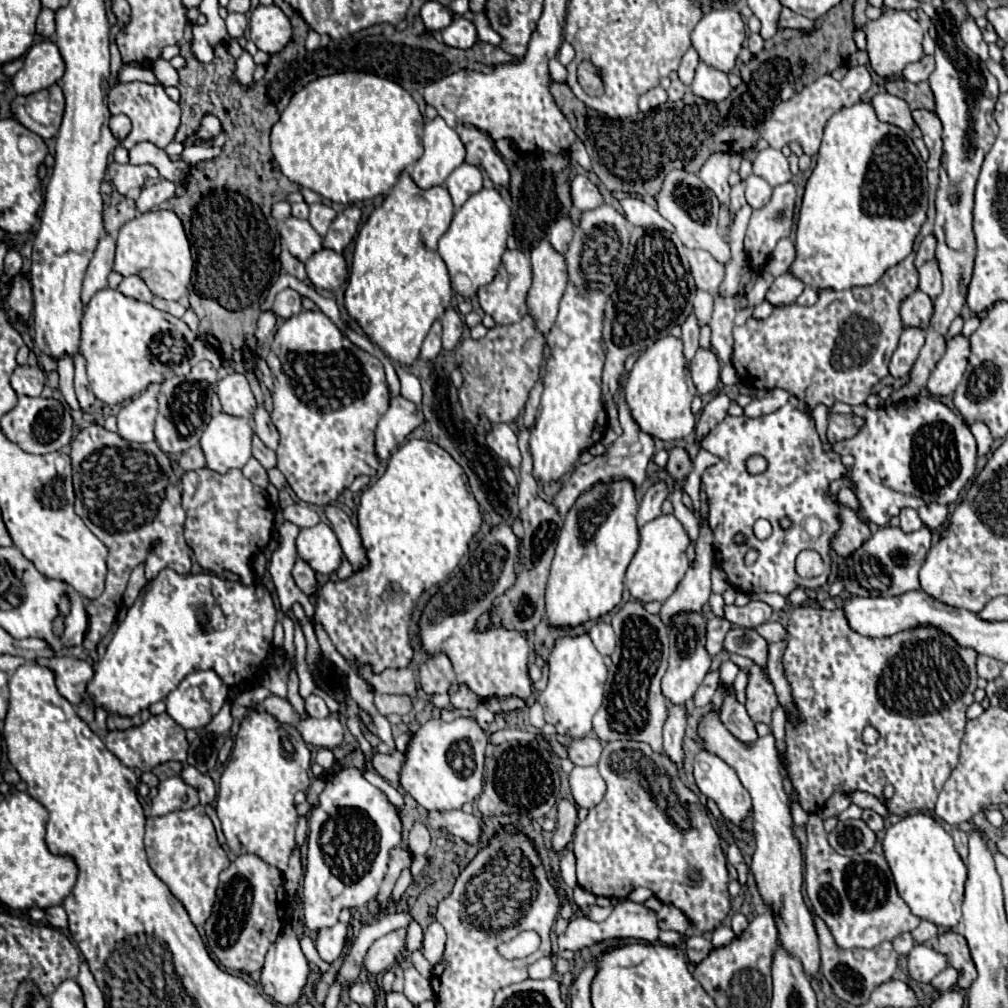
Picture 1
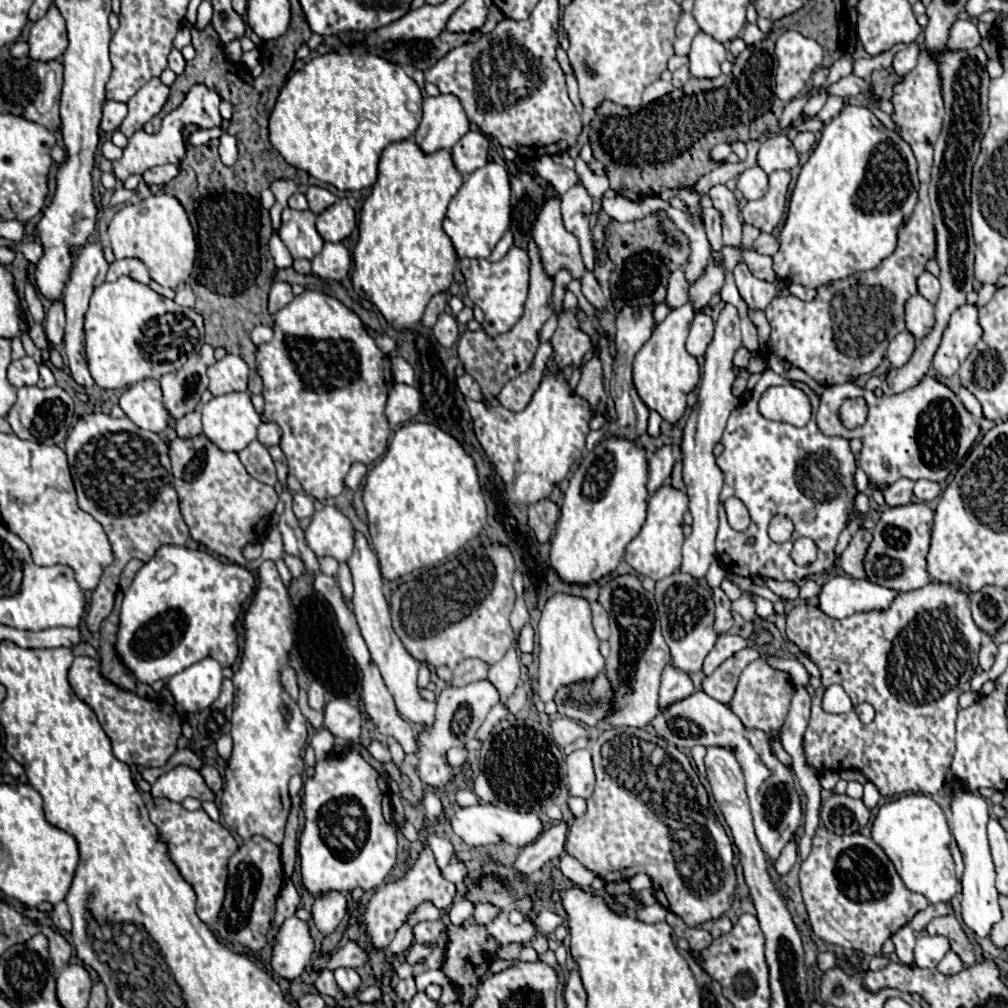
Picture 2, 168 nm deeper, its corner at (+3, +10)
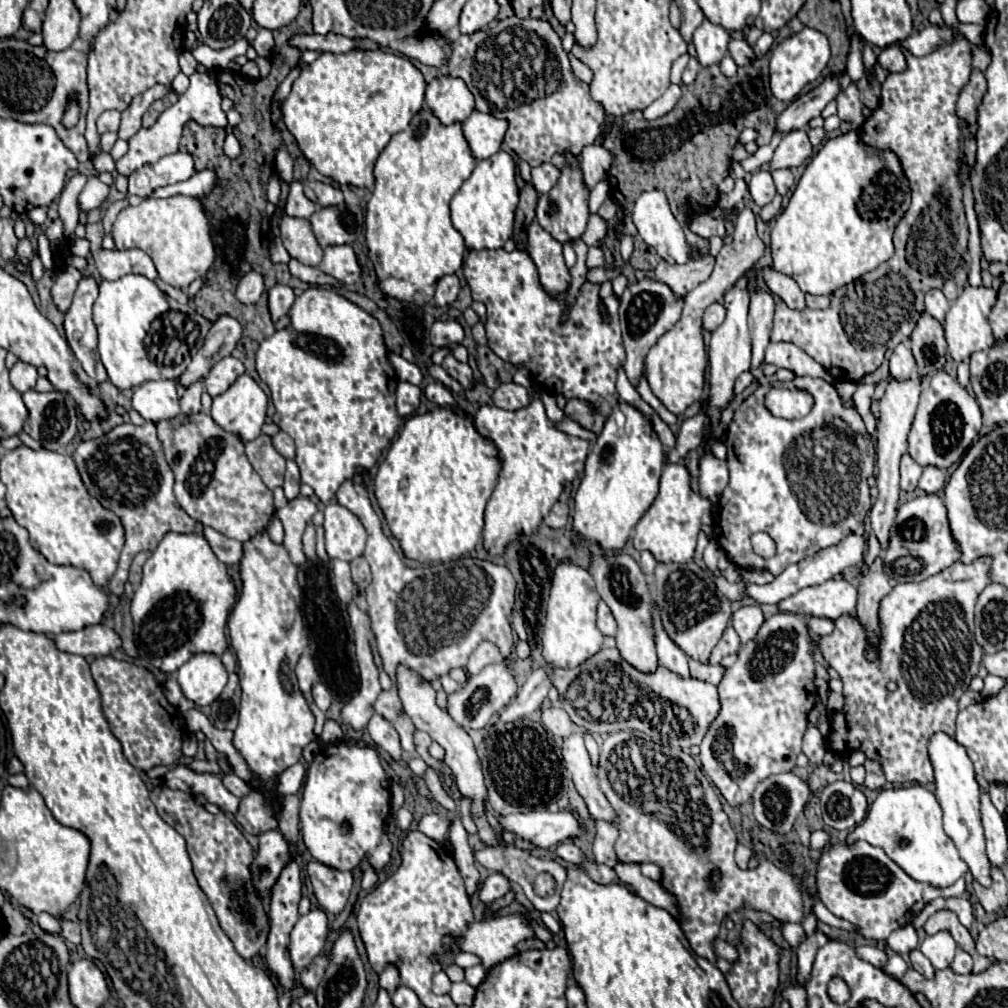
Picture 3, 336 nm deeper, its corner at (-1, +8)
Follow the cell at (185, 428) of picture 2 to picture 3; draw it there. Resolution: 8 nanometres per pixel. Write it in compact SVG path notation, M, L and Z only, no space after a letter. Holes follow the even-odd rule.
M196 382L192 384L190 388L186 388L182 392L182 398L180 398L180 416L188 416L188 414L198 414L202 410L202 404L200 404L200 394L202 394L202 382Z

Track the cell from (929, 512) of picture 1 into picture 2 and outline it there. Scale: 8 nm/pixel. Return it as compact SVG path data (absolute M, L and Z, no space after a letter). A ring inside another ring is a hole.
M916 480L916 484L914 484L914 494L922 502L934 500L940 492L942 492L940 484L938 482L932 482L932 480Z

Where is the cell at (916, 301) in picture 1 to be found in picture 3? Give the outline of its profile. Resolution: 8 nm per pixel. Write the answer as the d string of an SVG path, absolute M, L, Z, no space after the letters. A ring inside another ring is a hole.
M922 312L912 332L912 354L918 364L918 374L928 376L940 370L946 362L944 328L928 312Z

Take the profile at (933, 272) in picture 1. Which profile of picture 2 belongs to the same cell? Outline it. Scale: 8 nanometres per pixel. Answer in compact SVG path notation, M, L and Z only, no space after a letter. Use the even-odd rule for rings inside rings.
M922 272L920 280L918 280L918 292L928 300L928 302L936 302L938 294L940 294L940 282L936 276L932 276L930 272Z

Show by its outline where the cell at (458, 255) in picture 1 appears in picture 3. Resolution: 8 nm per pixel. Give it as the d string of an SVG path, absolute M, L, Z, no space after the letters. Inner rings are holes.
M496 152L492 158L480 160L470 178L454 194L450 202L452 224L462 234L470 250L496 250L513 234L514 210L518 204L516 164L508 152Z

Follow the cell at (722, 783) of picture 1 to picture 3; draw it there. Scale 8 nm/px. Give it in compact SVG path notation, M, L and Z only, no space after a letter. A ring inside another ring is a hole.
M790 612L774 614L762 624L756 638L740 648L736 664L728 668L724 680L718 684L718 694L722 702L720 714L712 722L706 738L700 744L702 772L716 784L716 788L730 806L736 808L748 802L760 780L772 774L790 772L794 768L796 756L800 754L808 712L814 708L816 702L816 686L812 684L812 678L814 678L812 644L808 636L806 618L800 614Z

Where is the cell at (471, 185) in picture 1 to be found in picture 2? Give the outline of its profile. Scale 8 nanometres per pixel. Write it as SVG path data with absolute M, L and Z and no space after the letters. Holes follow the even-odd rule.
M468 130L452 148L454 164L460 174L472 174L488 162L488 138L478 130Z

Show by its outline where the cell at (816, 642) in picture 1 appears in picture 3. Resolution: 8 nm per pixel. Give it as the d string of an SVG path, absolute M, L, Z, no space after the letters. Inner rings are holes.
M988 558L974 560L972 564L954 562L948 570L934 574L918 584L896 584L894 590L882 598L878 620L880 620L880 642L878 642L878 658L876 662L868 662L868 634L862 628L858 616L842 616L834 620L834 632L828 636L820 636L818 648L824 660L840 674L844 684L844 708L832 712L830 716L830 734L826 738L826 748L838 756L848 758L854 750L866 754L868 760L876 760L888 782L892 784L932 784L934 770L928 758L928 738L936 734L936 730L954 736L956 734L956 716L958 716L958 700L954 690L968 688L972 680L972 664L974 674L982 658L980 644L974 636L974 604L984 586L990 584L988 576ZM894 682L896 690L888 692L888 684Z

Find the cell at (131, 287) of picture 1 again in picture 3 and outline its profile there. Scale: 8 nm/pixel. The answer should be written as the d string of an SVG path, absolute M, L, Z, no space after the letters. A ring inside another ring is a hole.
M98 250L94 260L104 280L118 280L126 274L142 274L150 280L158 276L152 258L142 250Z

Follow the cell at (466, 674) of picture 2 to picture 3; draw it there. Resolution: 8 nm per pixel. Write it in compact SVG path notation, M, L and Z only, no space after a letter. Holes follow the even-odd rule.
M482 642L482 644L472 652L472 656L470 656L468 664L466 664L466 672L468 672L468 674L478 674L484 666L496 664L496 662L502 662L502 660L504 660L504 658L500 656L500 652L498 652L498 648L496 648L494 644Z

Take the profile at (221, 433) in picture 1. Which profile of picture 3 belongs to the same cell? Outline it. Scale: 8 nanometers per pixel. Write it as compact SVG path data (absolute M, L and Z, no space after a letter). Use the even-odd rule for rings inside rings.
M242 374L224 394L214 398L210 416L222 430L236 434L242 442L250 442L262 434L266 404L264 390L248 374Z

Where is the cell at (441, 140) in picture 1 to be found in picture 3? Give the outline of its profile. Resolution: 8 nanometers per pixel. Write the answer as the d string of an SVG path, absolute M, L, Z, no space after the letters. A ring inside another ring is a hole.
M442 74L426 86L426 106L446 124L462 124L474 110L474 98L460 78Z

